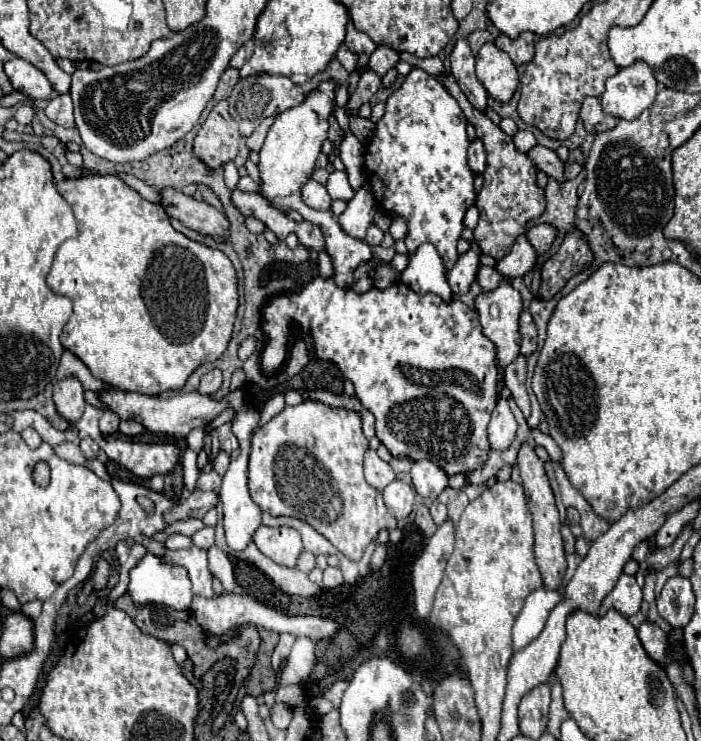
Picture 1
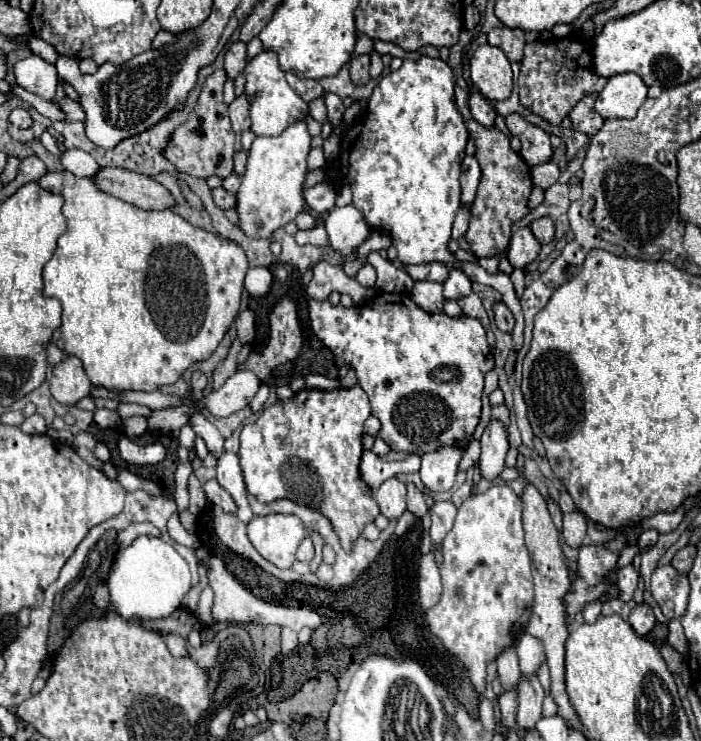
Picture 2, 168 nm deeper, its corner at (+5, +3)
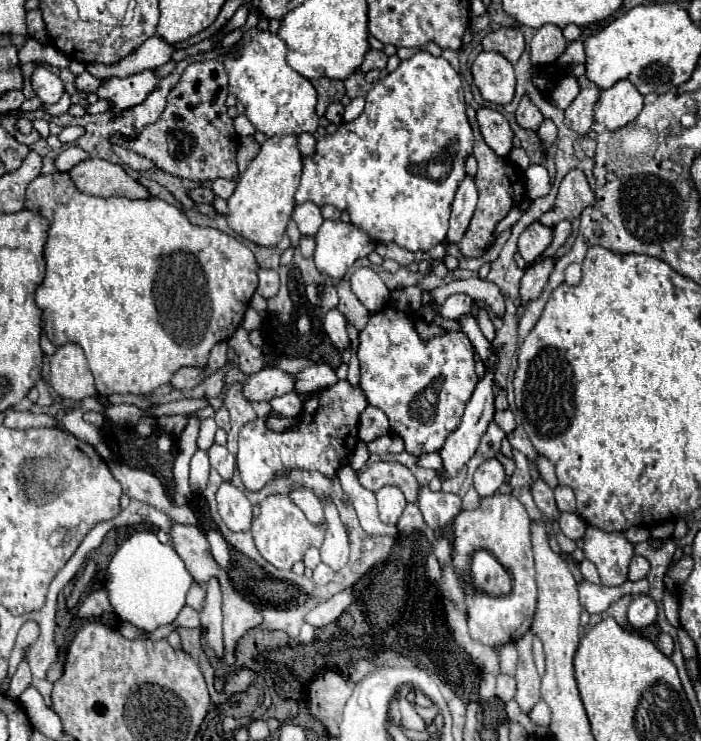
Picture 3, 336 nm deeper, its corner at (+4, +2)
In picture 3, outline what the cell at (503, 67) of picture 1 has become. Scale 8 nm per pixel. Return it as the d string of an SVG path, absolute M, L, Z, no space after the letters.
M480 52L472 66L474 84L484 100L494 104L508 104L514 98L514 68L498 52Z

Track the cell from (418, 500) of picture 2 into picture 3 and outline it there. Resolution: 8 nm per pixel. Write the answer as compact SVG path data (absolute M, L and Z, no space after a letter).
M378 460L372 466L368 466L360 476L360 484L372 492L378 492L382 486L398 486L408 502L416 502L420 484L412 476L412 472L402 466L400 462L384 462Z

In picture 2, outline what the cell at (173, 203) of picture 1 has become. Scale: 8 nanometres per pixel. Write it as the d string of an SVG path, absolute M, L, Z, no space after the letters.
M105 167L95 177L99 189L105 193L119 197L121 201L127 201L139 209L171 209L175 207L173 195L155 179L133 173L119 167Z

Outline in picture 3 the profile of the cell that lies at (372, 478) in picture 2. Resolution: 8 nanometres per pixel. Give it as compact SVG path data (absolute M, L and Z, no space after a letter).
M438 452L422 454L422 456L420 456L420 466L424 466L424 468L434 468L434 470L438 470L438 472L444 470L444 464L442 464L442 458L440 458Z

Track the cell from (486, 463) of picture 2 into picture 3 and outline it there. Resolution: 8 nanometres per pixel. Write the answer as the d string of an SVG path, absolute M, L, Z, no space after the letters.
M488 458L474 474L474 490L478 492L480 498L488 498L492 494L496 494L496 490L502 486L502 482L506 480L504 468L496 458Z

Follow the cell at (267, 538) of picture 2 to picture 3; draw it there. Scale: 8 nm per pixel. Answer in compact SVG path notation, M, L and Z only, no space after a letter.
M270 494L260 504L260 516L252 524L252 536L258 552L278 570L290 570L294 562L302 560L310 546L320 548L326 534L326 522L312 524L304 512L284 494Z

